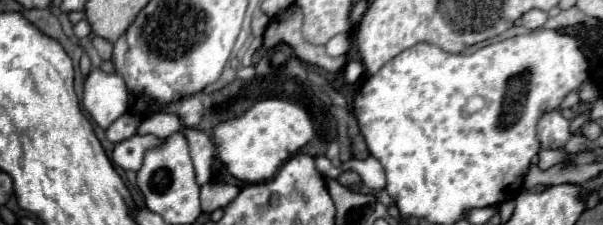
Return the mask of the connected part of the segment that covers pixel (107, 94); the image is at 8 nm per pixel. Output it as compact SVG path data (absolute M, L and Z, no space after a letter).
M93 70L85 80L83 108L91 114L99 128L109 128L119 116L127 112L129 94L121 76Z

